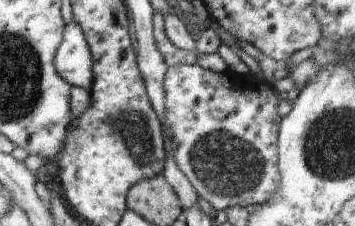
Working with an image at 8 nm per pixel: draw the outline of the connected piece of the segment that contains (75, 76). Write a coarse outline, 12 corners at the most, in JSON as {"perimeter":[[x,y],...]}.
{"perimeter":[[65,24],[54,66],[71,86],[91,89],[92,53],[82,29]]}

